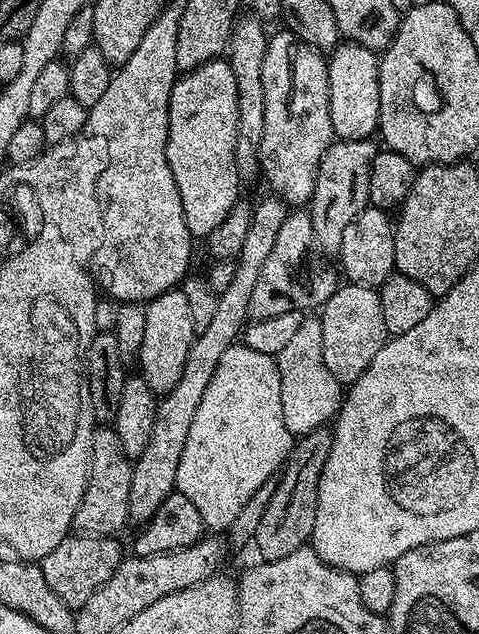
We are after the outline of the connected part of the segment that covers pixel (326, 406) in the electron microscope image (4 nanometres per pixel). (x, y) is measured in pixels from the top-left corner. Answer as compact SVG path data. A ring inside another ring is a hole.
M304 316L297 336L276 356L276 363L281 375L281 413L292 436L308 435L319 427L328 426L342 406L343 385L326 368L318 316Z

